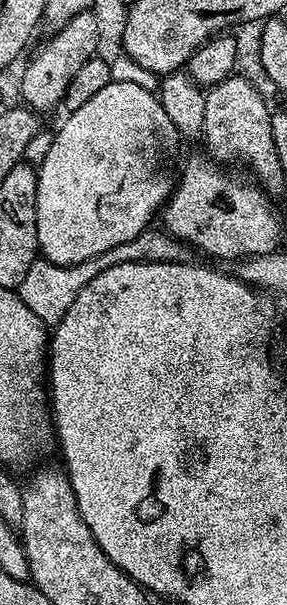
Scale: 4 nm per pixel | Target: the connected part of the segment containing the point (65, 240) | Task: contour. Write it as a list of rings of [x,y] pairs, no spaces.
[[[112,80],[97,90],[81,110],[66,113],[65,119],[67,121],[54,133],[49,154],[43,164],[38,165],[35,199],[39,252],[42,259],[57,266],[73,266],[97,258],[105,254],[105,250],[113,250],[113,246],[144,235],[151,214],[164,203],[172,189],[173,184],[167,181],[159,163],[177,137],[176,126],[162,109],[158,95],[133,82]]]

